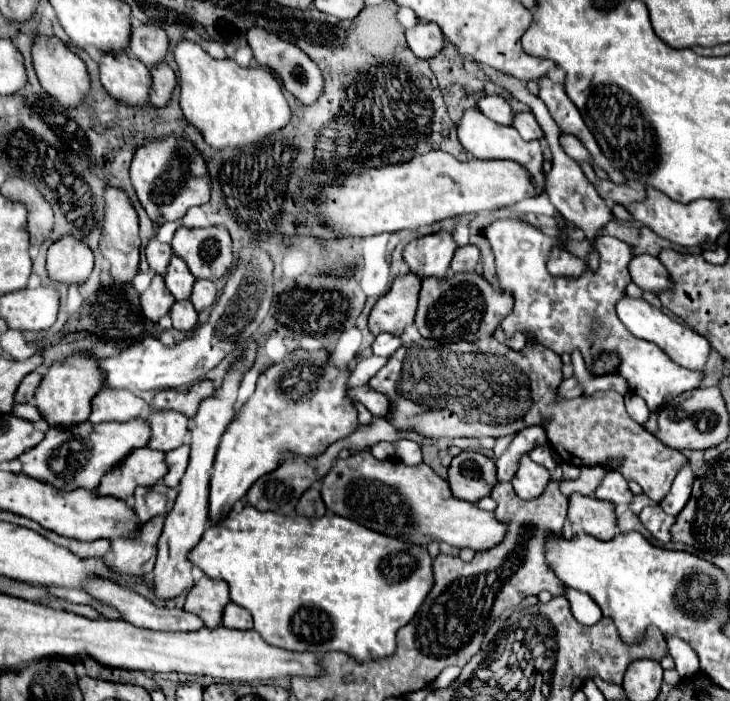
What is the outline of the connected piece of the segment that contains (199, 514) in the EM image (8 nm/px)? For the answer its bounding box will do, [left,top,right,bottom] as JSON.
[153,343,255,599]

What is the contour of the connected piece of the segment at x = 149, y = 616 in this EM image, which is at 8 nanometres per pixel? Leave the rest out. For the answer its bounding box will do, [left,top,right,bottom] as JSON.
[85,579,205,631]

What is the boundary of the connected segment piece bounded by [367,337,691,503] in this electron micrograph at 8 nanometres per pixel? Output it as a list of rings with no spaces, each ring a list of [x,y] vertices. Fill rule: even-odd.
[[[495,337],[479,339],[473,343],[439,343],[433,339],[421,339],[419,343],[403,345],[393,353],[383,369],[369,379],[369,387],[383,393],[389,399],[389,413],[385,419],[397,431],[415,431],[423,437],[503,437],[521,431],[523,427],[537,425],[551,419],[551,447],[555,453],[575,467],[607,465],[617,461],[617,471],[627,481],[637,481],[645,495],[659,503],[665,493],[669,493],[673,477],[679,473],[681,465],[691,461],[675,449],[665,447],[657,437],[647,433],[639,423],[635,423],[623,403],[623,397],[613,391],[595,393],[593,397],[577,397],[563,401],[555,397],[561,383],[561,357],[543,345],[525,345],[521,351],[511,351],[507,345],[499,343]]]

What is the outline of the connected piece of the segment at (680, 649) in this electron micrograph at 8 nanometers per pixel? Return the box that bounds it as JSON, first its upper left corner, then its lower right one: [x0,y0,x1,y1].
[665,637,699,679]

